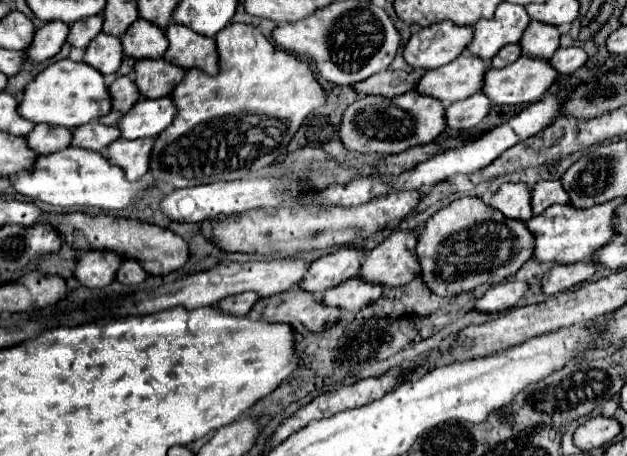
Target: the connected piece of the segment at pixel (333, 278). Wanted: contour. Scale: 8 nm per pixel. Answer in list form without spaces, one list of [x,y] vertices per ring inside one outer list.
[[[338,248],[332,254],[326,254],[310,264],[304,280],[298,288],[306,292],[324,292],[328,288],[338,286],[340,282],[348,282],[360,270],[364,254],[354,248]]]

